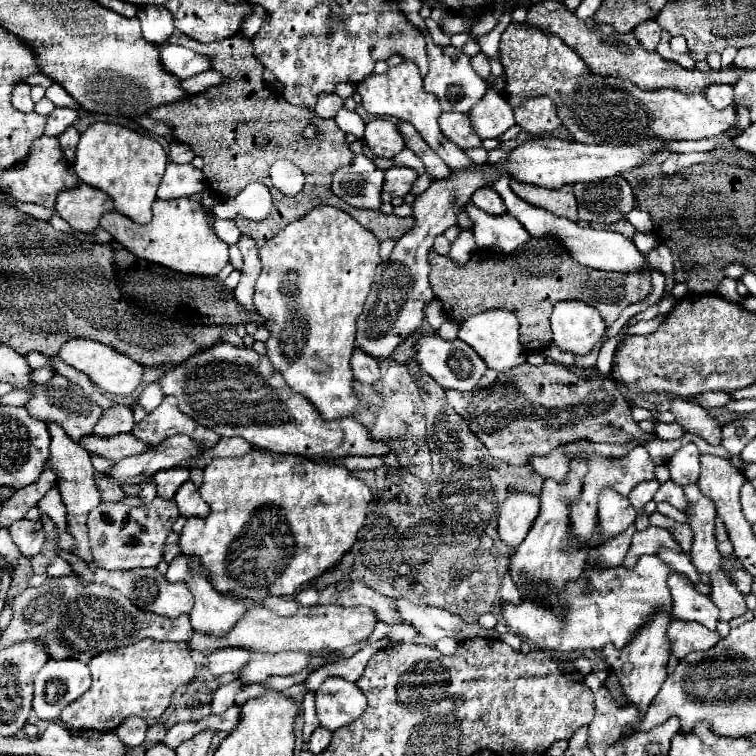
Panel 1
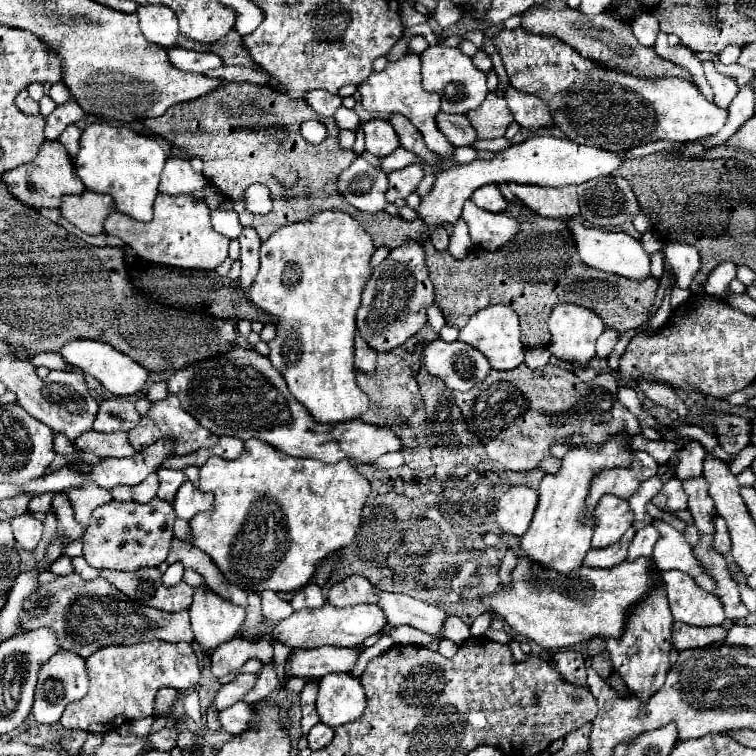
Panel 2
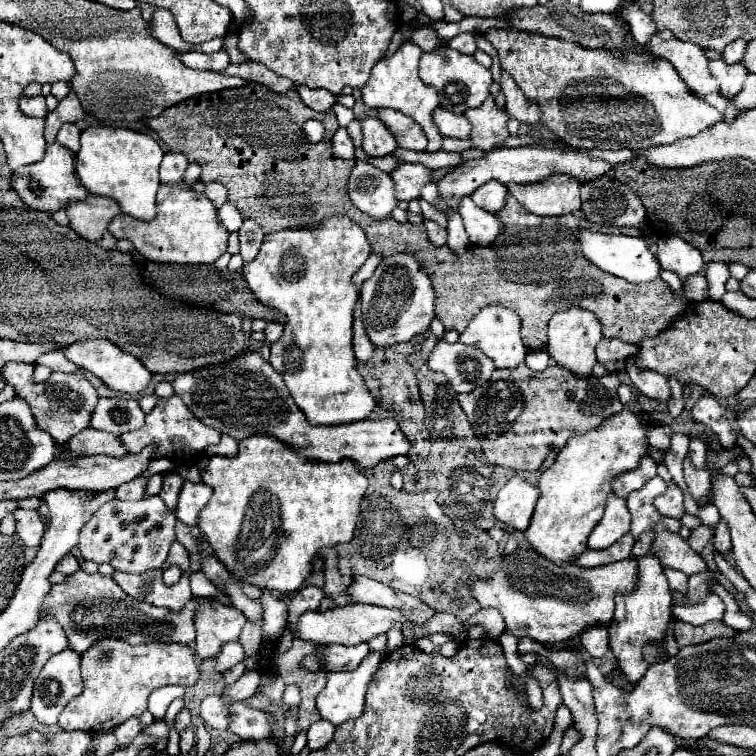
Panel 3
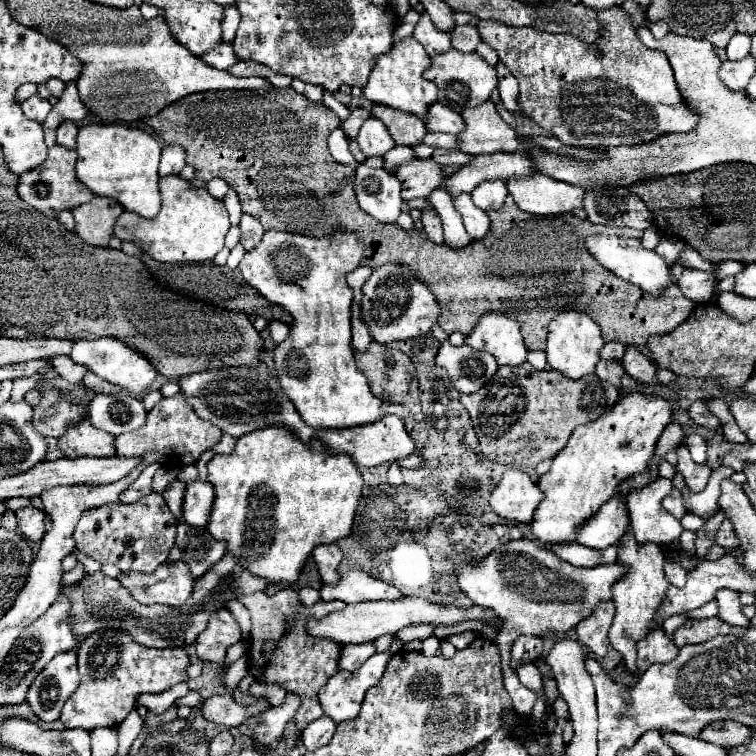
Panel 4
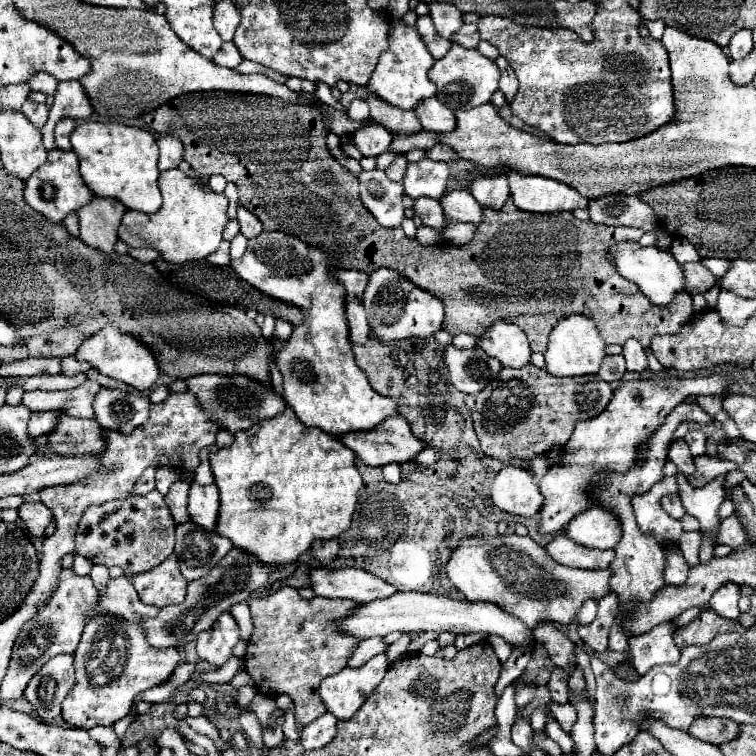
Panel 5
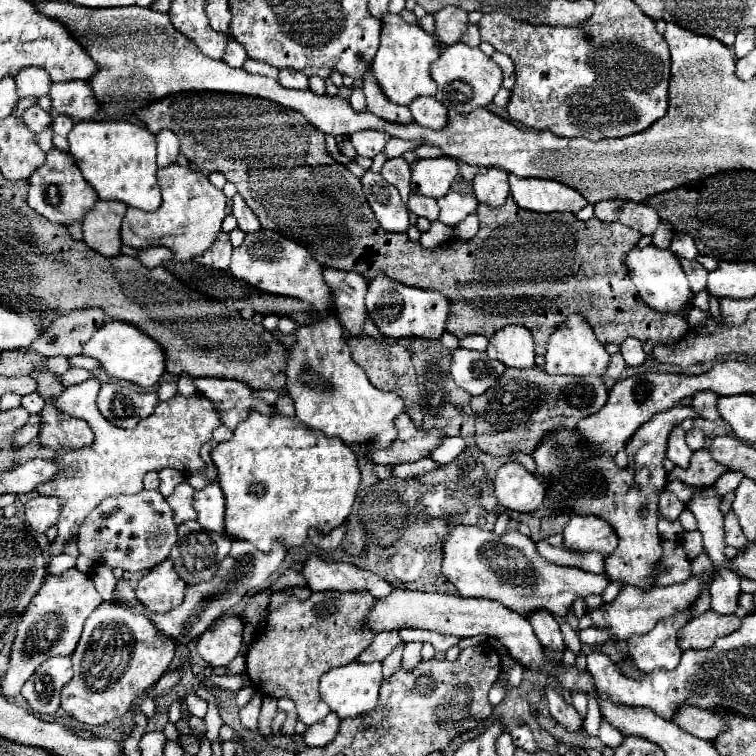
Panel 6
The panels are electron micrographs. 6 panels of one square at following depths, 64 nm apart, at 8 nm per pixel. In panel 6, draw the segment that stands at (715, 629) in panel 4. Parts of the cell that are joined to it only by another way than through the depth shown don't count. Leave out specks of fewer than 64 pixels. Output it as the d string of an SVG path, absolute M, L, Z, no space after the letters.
M708 610L694 616L682 630L678 630L678 646L682 650L710 648L718 636L726 636L738 628L738 618L734 614L718 614Z

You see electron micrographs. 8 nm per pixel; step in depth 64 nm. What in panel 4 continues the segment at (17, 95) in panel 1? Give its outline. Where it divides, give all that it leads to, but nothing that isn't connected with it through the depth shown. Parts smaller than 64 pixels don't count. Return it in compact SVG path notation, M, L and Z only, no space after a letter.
M38 94L30 96L30 98L24 100L20 106L22 106L22 112L26 114L26 118L36 120L36 122L44 122L46 116L48 116L48 112L50 112L50 108L52 108L50 102L44 100L44 98L40 98Z

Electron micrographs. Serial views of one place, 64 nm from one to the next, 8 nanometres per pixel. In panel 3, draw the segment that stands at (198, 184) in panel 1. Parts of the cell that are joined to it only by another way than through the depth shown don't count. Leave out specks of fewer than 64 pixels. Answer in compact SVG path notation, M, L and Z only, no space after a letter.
M168 152L164 154L162 166L160 166L160 180L168 186L186 186L184 172L188 168L188 158L184 154Z

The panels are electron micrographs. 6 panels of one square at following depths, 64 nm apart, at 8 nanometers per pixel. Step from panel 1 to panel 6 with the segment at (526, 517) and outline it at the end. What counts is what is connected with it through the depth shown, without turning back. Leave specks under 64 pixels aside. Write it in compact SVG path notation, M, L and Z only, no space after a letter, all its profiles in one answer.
M508 462L496 472L494 492L504 508L522 514L536 512L546 498L544 482L518 462Z

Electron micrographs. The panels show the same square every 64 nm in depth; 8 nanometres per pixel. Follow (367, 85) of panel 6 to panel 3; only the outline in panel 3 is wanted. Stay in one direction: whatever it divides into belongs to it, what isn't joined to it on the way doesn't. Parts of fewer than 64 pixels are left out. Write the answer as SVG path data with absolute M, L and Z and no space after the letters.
M380 110L378 118L392 130L400 148L426 152L426 136L422 134L420 126L412 122L412 118L406 118L402 112L394 112L394 110Z

